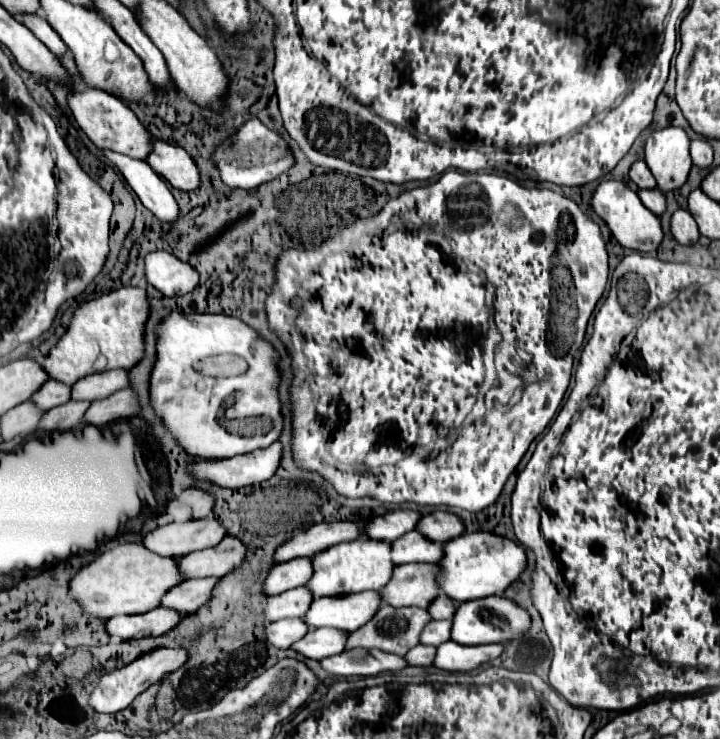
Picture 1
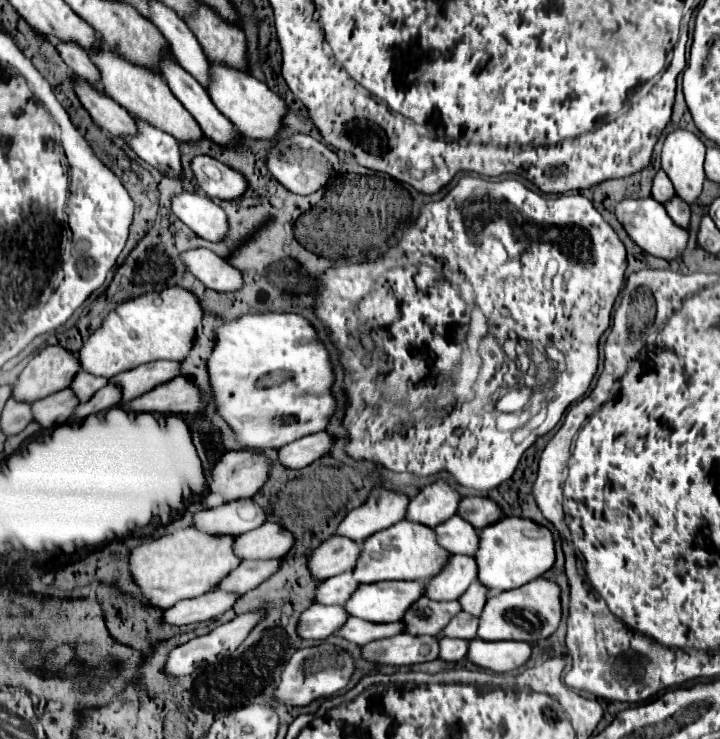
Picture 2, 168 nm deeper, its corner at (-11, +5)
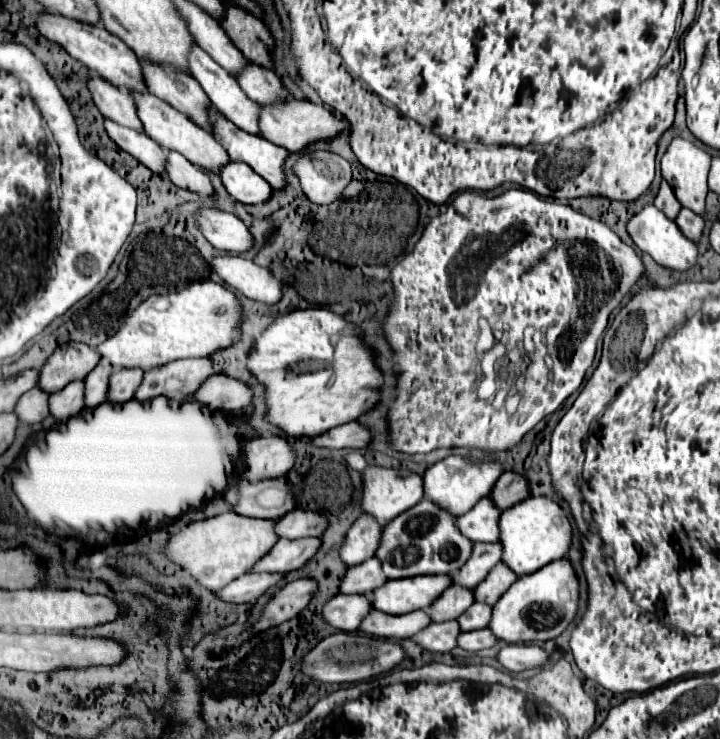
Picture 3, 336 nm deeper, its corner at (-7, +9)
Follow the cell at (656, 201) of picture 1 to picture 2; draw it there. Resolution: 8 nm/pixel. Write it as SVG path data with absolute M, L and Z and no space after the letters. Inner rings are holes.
M672 196L670 202L666 202L666 212L668 216L682 228L688 228L688 220L690 220L690 206L684 204L684 200L680 196Z

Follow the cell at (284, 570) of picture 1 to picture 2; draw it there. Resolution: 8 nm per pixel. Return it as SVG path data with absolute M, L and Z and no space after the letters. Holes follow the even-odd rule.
M332 536L324 540L308 558L308 572L316 580L326 580L338 576L342 572L352 570L356 564L356 556L360 554L360 546L352 540L344 540L342 536Z

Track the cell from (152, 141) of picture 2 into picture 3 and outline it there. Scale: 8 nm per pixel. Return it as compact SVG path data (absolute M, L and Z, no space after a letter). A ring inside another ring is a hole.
M178 152L168 154L166 168L170 174L170 182L176 184L178 188L186 188L186 190L200 194L200 196L212 196L214 194L214 186L212 186L208 174L204 174L200 168L190 164Z

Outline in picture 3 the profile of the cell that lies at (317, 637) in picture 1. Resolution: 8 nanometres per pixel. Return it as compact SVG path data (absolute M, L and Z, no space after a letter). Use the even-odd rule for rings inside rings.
M374 610L362 622L362 630L372 636L380 636L380 638L402 640L402 638L412 638L416 632L424 630L430 622L432 622L432 618L424 610L414 610L408 614L400 614L400 616Z

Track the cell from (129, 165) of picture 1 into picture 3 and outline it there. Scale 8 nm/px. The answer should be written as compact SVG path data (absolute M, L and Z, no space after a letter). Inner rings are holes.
M204 208L198 214L196 224L202 230L202 234L206 236L206 240L218 250L242 254L254 246L254 236L246 228L246 224L240 218L236 218L234 214Z

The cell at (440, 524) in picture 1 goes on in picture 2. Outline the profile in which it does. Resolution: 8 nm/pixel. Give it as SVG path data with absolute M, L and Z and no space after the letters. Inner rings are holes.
M462 498L456 514L480 530L500 518L500 508L490 498Z

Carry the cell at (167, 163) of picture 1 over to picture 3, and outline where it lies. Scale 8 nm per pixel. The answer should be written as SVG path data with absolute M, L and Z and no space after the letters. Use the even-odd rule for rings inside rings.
M230 162L226 168L222 168L220 178L222 178L228 194L234 196L242 204L268 202L274 194L272 186L262 176L252 172L252 168L248 168L248 164Z

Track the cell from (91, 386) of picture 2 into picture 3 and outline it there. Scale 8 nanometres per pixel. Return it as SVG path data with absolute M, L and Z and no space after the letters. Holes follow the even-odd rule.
M102 360L90 376L84 380L86 384L86 406L96 408L102 402L108 402L108 378L112 372L112 364L108 360Z

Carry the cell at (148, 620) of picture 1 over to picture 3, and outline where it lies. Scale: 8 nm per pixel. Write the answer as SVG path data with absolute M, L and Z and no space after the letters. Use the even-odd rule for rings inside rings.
M260 572L260 574L244 574L236 578L232 584L222 588L218 596L224 602L234 602L234 604L244 604L244 602L254 602L260 598L268 588L278 584L284 578L284 574L270 574L270 572Z

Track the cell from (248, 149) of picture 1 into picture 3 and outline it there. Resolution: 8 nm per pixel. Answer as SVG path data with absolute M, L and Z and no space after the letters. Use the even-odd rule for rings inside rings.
M310 148L308 152L304 152L296 160L294 170L296 170L296 176L300 178L302 190L306 192L308 200L314 204L332 204L340 200L344 194L344 188L350 184L350 178L352 178L350 164L342 156L326 152L326 150L316 150L316 148Z

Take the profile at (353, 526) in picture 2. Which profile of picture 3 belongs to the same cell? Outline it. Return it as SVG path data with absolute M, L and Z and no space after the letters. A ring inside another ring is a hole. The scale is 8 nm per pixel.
M352 450L344 456L346 464L354 470L360 470L364 474L364 498L362 498L362 512L370 512L380 520L384 526L392 522L398 514L404 510L416 506L424 498L424 480L420 474L412 470L394 470L394 468L378 468L378 466L368 466L364 456L358 450Z

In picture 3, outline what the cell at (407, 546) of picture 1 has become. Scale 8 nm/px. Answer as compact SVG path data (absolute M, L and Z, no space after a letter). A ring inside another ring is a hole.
M482 498L470 512L458 518L458 528L474 542L498 542L500 514L502 510L490 498Z

